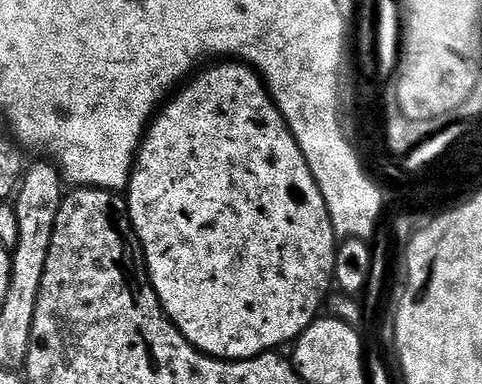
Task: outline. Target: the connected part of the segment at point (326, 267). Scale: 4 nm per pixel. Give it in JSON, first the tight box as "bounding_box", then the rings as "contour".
{"bounding_box":[126,63,338,361],"contour":[[[243,63],[209,65],[212,65],[209,69],[201,68],[155,114],[154,120],[149,124],[128,179],[126,212],[132,223],[135,240],[142,250],[146,276],[158,295],[161,309],[180,329],[180,334],[195,349],[210,357],[219,357],[225,361],[247,361],[249,357],[259,357],[261,353],[279,350],[279,345],[284,345],[287,341],[295,342],[298,336],[307,330],[308,325],[316,320],[328,288],[332,289],[334,285],[338,236],[331,225],[318,183],[311,174],[294,135],[288,130],[280,108],[272,102],[272,96],[269,95],[260,75],[251,65]]]}

